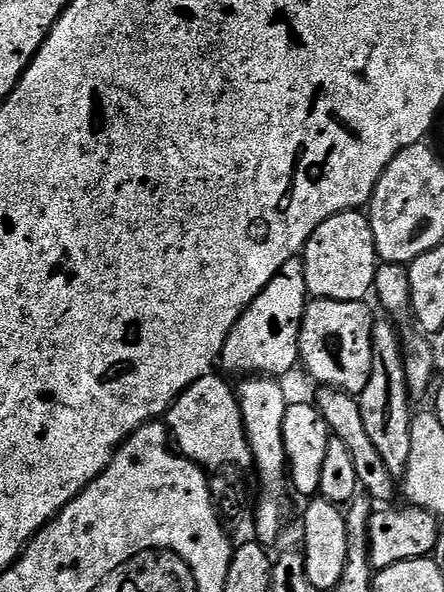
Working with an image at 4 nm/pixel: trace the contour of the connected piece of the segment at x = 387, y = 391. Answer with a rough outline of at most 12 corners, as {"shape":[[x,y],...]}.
{"shape":[[372,326],[372,370],[358,395],[386,471],[410,464],[414,408],[401,334]]}

